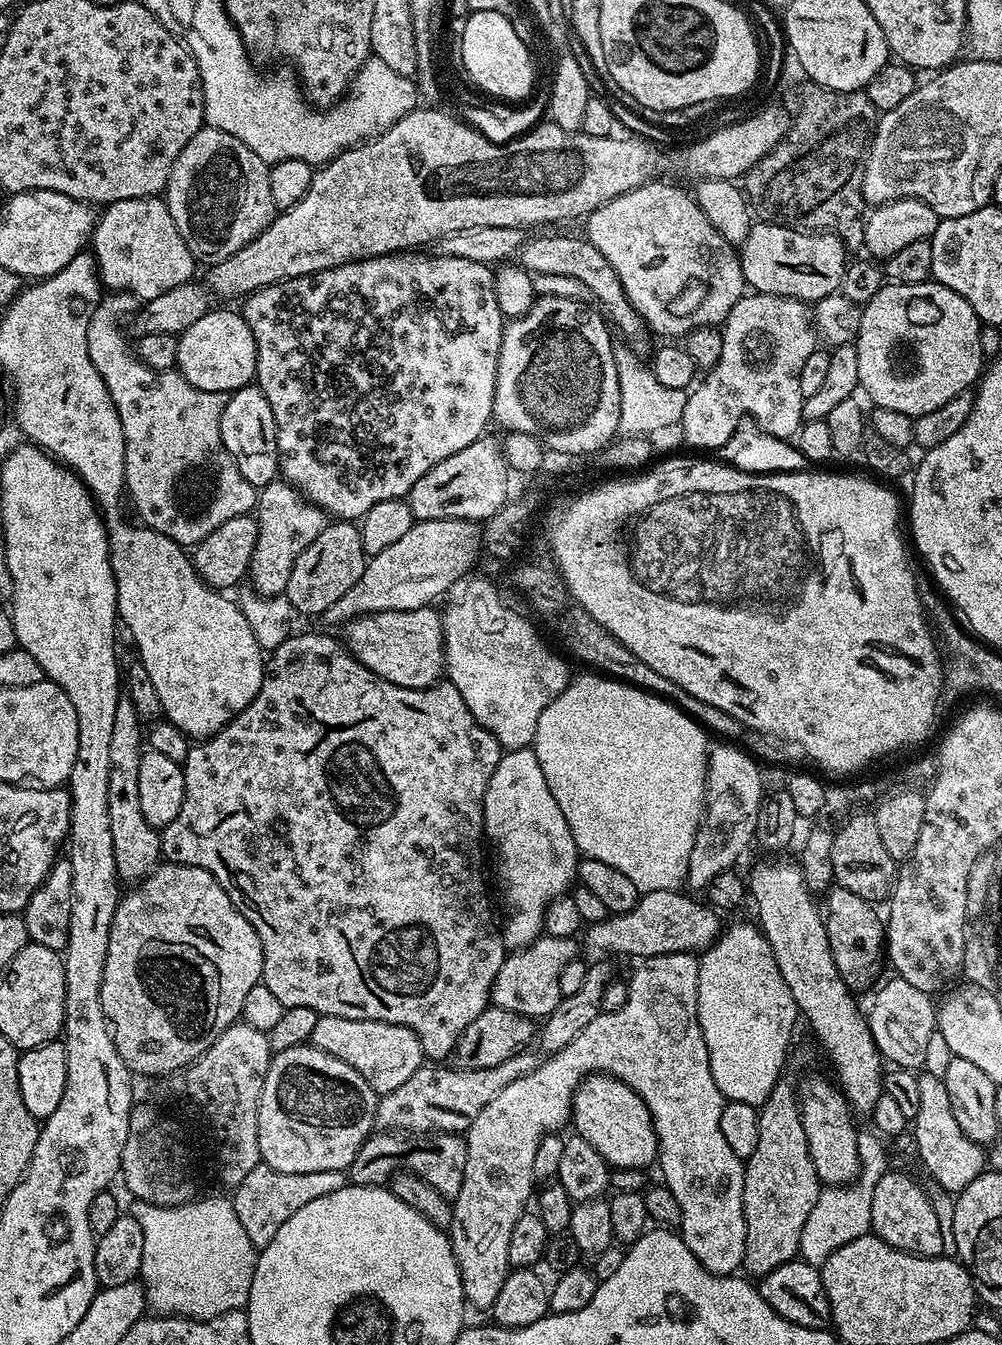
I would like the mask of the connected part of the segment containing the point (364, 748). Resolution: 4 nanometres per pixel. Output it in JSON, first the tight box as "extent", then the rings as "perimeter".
{"extent":[160,632,506,1062],"perimeter":[[[300,632],[291,634],[280,646],[270,652],[264,665],[264,681],[250,706],[242,710],[220,732],[201,739],[189,747],[188,754],[182,765],[184,769],[184,797],[182,798],[182,810],[178,810],[178,818],[170,822],[162,829],[160,838],[160,851],[163,859],[169,864],[188,864],[198,866],[206,870],[226,890],[230,902],[240,913],[254,926],[258,938],[262,942],[262,958],[264,959],[263,984],[273,992],[282,1002],[284,1009],[294,1006],[310,1006],[310,1010],[320,1013],[321,1016],[337,1016],[338,1018],[354,1018],[355,1020],[377,1020],[387,1024],[404,1024],[420,1039],[420,1045],[425,1057],[432,1062],[444,1062],[456,1051],[458,1038],[462,1038],[462,1032],[478,1014],[482,1014],[490,1007],[492,998],[492,983],[502,966],[506,949],[498,916],[492,913],[492,900],[488,897],[488,884],[484,881],[484,848],[486,852],[486,837],[484,834],[484,799],[486,798],[486,786],[490,786],[490,778],[498,766],[502,755],[500,743],[494,738],[494,734],[485,729],[470,714],[466,702],[462,702],[462,694],[450,682],[437,682],[430,688],[407,688],[398,686],[394,682],[386,682],[378,674],[374,674],[366,666],[359,663],[355,656],[348,651],[343,643],[340,644],[332,636],[324,632]]]}

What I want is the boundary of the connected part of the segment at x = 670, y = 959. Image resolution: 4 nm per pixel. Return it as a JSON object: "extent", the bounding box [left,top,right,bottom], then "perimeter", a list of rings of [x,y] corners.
{"extent":[450,952,746,1310],"perimeter":[[[675,952],[674,954],[649,956],[641,959],[637,964],[640,965],[633,970],[632,977],[627,977],[626,980],[628,997],[626,998],[626,1006],[622,1006],[622,1010],[601,1012],[599,1016],[594,1018],[594,1022],[590,1022],[590,1026],[586,1026],[586,1030],[582,1030],[582,1034],[578,1034],[578,1038],[574,1038],[574,1042],[570,1042],[562,1050],[551,1053],[547,1058],[541,1059],[533,1072],[527,1072],[522,1078],[510,1082],[510,1086],[506,1086],[497,1096],[490,1098],[490,1102],[486,1102],[486,1106],[482,1106],[482,1114],[475,1116],[467,1125],[466,1174],[462,1174],[462,1190],[458,1190],[458,1194],[451,1201],[453,1220],[450,1227],[450,1239],[452,1241],[452,1249],[454,1250],[454,1258],[458,1262],[458,1270],[462,1278],[464,1298],[471,1307],[473,1304],[476,1308],[488,1310],[491,1309],[494,1298],[498,1298],[498,1294],[502,1290],[502,1282],[506,1282],[510,1271],[508,1263],[510,1258],[510,1233],[514,1231],[514,1222],[518,1222],[518,1218],[529,1207],[530,1201],[534,1196],[532,1171],[534,1170],[534,1153],[538,1150],[538,1142],[542,1142],[544,1136],[559,1133],[561,1131],[560,1127],[563,1124],[567,1125],[571,1121],[572,1099],[576,1093],[576,1087],[584,1081],[585,1076],[593,1074],[613,1076],[618,1078],[623,1084],[631,1084],[634,1094],[638,1094],[638,1098],[642,1098],[642,1102],[646,1102],[654,1122],[656,1146],[662,1153],[662,1164],[664,1160],[662,1183],[668,1187],[670,1194],[674,1194],[674,1198],[678,1198],[678,1206],[680,1207],[678,1231],[680,1237],[686,1242],[686,1246],[690,1246],[690,1254],[694,1254],[694,1258],[698,1258],[698,1262],[702,1262],[702,1266],[706,1266],[706,1270],[710,1270],[712,1276],[730,1276],[739,1273],[744,1267],[746,1218],[744,1217],[742,1190],[744,1189],[745,1161],[738,1154],[734,1154],[734,1150],[730,1150],[730,1146],[726,1146],[726,1138],[722,1135],[722,1130],[720,1129],[722,1110],[726,1101],[724,1095],[718,1090],[718,1082],[714,1082],[714,1074],[710,1074],[710,1054],[706,1050],[706,1038],[702,1038],[702,1026],[698,1022],[698,970],[700,969],[700,956],[694,952]]]}

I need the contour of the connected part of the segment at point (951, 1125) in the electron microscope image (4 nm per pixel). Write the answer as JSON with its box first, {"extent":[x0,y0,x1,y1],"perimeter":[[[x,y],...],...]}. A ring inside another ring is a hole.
{"extent":[910,1075,985,1194],"perimeter":[[[918,1075],[918,1114],[911,1121],[910,1136],[916,1139],[916,1152],[925,1170],[951,1194],[960,1193],[974,1182],[974,1178],[978,1178],[980,1172],[985,1171],[985,1149],[962,1134],[962,1126],[958,1126],[954,1110],[950,1110],[950,1094],[946,1094],[943,1079]]]}

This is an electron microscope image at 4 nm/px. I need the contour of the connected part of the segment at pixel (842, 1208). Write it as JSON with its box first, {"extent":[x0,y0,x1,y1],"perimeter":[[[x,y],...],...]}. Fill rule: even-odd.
{"extent":[798,1130,890,1267],"perimeter":[[[860,1130],[856,1134],[860,1162],[856,1179],[849,1185],[835,1185],[821,1189],[818,1202],[814,1204],[814,1209],[802,1228],[798,1254],[807,1264],[820,1267],[834,1250],[840,1249],[846,1242],[867,1235],[871,1231],[870,1205],[874,1186],[878,1184],[882,1174],[889,1171],[890,1164],[888,1164],[888,1156],[882,1144],[883,1139],[875,1131],[867,1131]]]}

